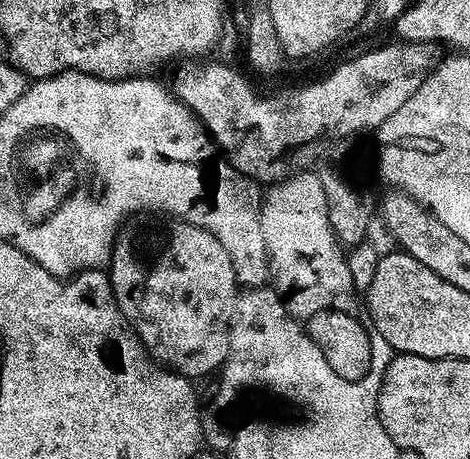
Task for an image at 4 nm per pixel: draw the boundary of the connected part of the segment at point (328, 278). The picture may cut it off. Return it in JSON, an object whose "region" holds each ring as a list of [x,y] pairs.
{"region":[[[305,171],[274,185],[262,205],[264,238],[274,287],[284,296],[289,310],[303,320],[331,309],[354,313],[361,306],[353,270],[331,228],[325,181],[316,174]]]}

